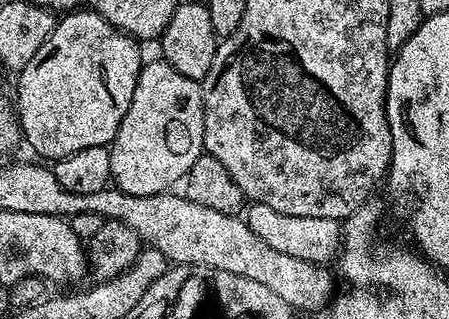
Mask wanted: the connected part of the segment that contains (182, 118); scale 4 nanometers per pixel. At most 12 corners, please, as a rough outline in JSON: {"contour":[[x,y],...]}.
{"contour":[[142,63],[112,183],[168,192],[203,154],[198,81]]}

